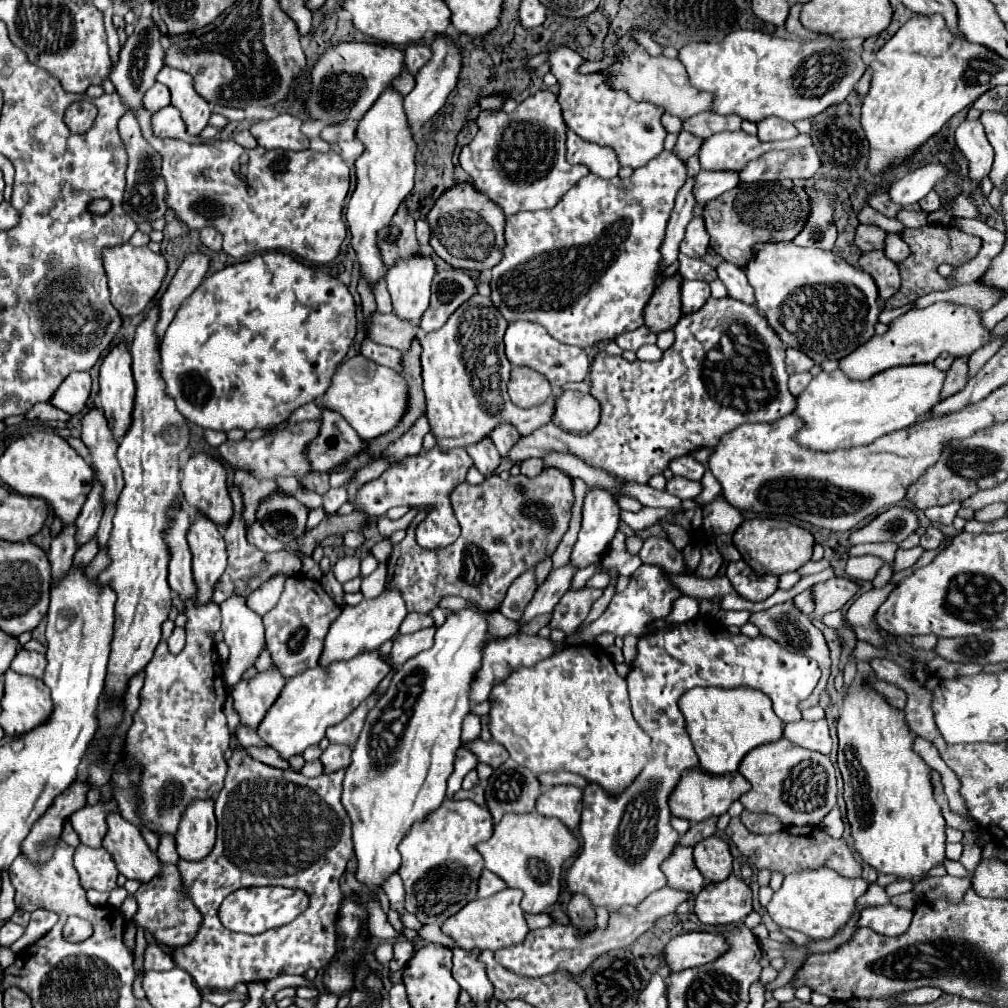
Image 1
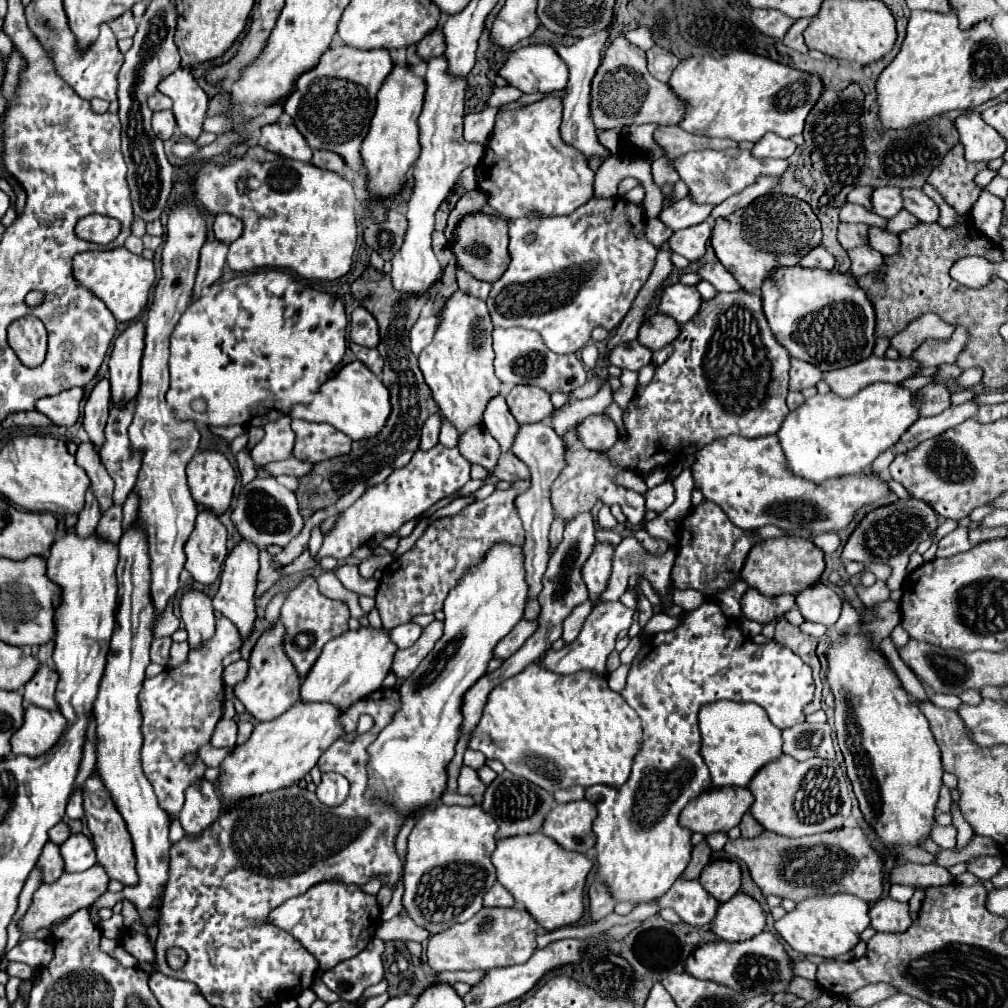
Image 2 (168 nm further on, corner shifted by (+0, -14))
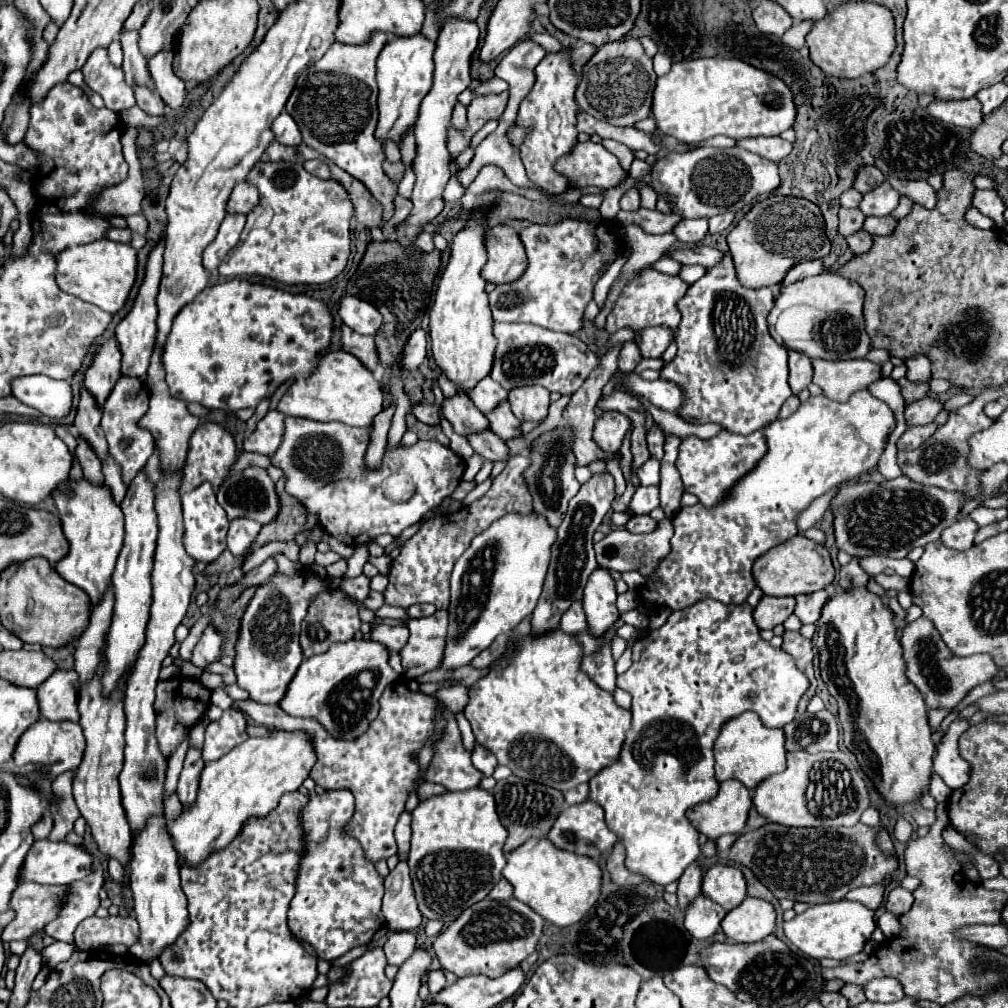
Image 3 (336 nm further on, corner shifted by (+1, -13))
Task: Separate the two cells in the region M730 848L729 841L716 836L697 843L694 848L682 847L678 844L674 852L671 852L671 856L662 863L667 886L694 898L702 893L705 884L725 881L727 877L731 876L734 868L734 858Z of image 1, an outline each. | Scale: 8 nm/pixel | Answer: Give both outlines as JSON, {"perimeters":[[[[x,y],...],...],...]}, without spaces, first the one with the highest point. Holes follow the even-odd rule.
{"perimeters":[[[[711,836],[694,845],[693,855],[697,869],[708,883],[719,883],[730,877],[734,868],[731,843]]],[[[678,844],[671,856],[662,863],[667,886],[692,898],[702,893],[706,884],[705,878],[695,865],[693,850],[694,848]]]]}

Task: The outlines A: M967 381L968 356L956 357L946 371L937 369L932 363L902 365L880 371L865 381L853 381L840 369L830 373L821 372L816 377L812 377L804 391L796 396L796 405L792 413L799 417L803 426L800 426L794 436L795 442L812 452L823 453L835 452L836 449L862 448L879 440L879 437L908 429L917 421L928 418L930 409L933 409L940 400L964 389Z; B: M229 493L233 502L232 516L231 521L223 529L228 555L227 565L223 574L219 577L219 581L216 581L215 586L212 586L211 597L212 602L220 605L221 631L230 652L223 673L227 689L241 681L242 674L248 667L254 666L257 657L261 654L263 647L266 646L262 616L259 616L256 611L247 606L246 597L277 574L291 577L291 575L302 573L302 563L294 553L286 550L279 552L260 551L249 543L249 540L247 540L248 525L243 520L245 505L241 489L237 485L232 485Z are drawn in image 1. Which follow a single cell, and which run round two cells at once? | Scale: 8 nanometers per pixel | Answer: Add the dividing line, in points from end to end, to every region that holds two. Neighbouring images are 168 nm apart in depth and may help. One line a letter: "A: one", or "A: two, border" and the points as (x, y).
A: two, border (945, 371), (939, 393), (940, 399)
B: two, border (245, 597), (240, 593), (233, 593), (220, 604)

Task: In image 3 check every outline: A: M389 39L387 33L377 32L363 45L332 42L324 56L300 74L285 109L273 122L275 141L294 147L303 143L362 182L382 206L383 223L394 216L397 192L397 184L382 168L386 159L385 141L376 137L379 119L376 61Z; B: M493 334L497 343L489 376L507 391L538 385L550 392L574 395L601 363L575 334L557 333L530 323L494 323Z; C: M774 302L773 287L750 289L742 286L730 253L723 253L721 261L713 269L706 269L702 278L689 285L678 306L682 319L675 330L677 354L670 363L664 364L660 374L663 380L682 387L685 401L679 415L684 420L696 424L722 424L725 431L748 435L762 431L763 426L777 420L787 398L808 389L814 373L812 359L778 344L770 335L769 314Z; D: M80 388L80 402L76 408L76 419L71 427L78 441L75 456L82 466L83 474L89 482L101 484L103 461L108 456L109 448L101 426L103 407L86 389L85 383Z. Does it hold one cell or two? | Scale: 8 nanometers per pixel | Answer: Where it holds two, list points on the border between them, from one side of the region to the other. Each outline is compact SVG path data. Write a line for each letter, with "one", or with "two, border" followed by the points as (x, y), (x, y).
A: two, border (285, 108), (297, 125), (303, 142)
B: one
C: two, border (789, 350), (787, 358), (787, 383), (792, 394)
D: two, border (75, 435), (78, 434), (83, 437), (102, 461)

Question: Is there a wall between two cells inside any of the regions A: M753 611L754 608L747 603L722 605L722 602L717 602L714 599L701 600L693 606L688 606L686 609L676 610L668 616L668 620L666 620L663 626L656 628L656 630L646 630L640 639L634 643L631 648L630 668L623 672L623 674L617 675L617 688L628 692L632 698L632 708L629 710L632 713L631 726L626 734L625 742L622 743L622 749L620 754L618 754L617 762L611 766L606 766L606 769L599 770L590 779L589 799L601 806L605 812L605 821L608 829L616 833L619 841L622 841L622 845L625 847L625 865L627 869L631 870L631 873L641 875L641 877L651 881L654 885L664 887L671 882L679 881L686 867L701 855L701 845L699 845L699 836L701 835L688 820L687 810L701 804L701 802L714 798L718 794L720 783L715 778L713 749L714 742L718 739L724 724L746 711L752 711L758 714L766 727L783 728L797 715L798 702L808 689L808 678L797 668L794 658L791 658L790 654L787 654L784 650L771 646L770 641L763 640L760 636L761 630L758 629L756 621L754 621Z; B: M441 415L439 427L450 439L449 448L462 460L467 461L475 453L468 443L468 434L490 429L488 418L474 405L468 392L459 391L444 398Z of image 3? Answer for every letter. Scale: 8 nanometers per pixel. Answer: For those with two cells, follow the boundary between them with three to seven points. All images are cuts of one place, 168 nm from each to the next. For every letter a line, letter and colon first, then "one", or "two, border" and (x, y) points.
A: one
B: two, border (442, 418), (456, 432), (466, 437)

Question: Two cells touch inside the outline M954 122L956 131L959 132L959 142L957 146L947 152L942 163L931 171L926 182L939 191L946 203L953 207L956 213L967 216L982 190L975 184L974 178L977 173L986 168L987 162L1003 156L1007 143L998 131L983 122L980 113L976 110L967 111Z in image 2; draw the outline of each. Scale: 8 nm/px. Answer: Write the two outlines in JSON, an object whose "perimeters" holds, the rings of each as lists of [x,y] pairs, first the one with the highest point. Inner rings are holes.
{"perimeters":[[[[976,110],[967,111],[954,120],[959,142],[964,148],[967,162],[989,162],[1003,156],[1006,150],[1006,139],[983,122]]],[[[957,143],[957,146],[952,147],[943,157],[942,163],[931,171],[926,182],[939,191],[946,203],[953,207],[956,213],[967,216],[982,190],[975,184],[974,178],[977,173],[986,168],[986,165],[986,162],[967,162],[964,156],[964,148],[960,143]]]]}

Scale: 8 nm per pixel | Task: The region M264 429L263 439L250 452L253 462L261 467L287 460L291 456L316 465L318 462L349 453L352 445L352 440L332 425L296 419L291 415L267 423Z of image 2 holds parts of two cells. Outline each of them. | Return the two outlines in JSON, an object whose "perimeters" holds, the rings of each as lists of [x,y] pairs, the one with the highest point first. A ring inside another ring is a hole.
{"perimeters":[[[[285,415],[265,425],[263,439],[250,452],[257,466],[264,467],[292,456],[296,435],[291,428],[291,422],[292,416]]],[[[292,418],[291,428],[296,440],[292,456],[314,463],[349,453],[352,440],[327,423],[315,423]]]]}

